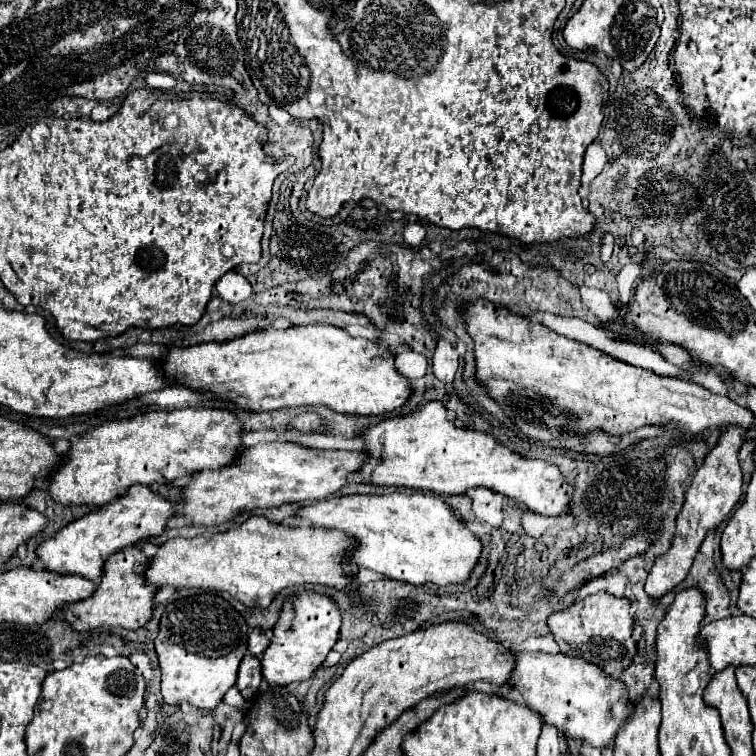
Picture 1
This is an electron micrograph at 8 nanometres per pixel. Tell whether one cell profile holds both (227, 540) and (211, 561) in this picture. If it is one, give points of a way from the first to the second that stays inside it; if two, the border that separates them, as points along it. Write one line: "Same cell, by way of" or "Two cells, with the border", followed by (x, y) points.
Same cell, by way of (221, 548)

